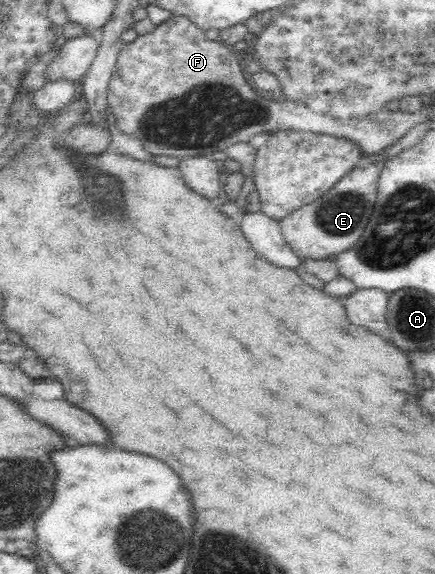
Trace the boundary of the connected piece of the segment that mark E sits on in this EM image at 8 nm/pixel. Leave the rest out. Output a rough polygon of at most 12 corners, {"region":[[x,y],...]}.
{"region":[[357,166],[278,223],[293,252],[349,250],[373,214],[382,167]]}

